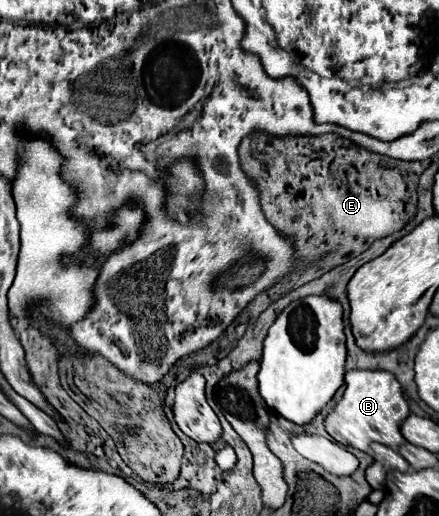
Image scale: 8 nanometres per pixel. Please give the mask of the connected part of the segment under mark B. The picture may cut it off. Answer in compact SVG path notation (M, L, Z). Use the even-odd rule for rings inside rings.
M347 371L346 393L334 411L326 417L326 431L342 445L366 451L372 441L384 443L398 449L406 443L400 433L400 423L408 417L410 409L403 389L392 373L388 371ZM396 439L396 441L390 441Z

